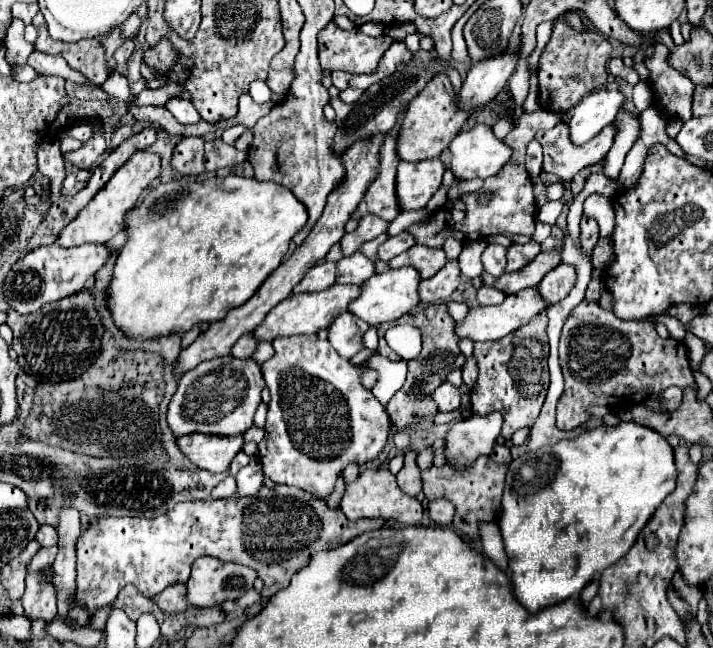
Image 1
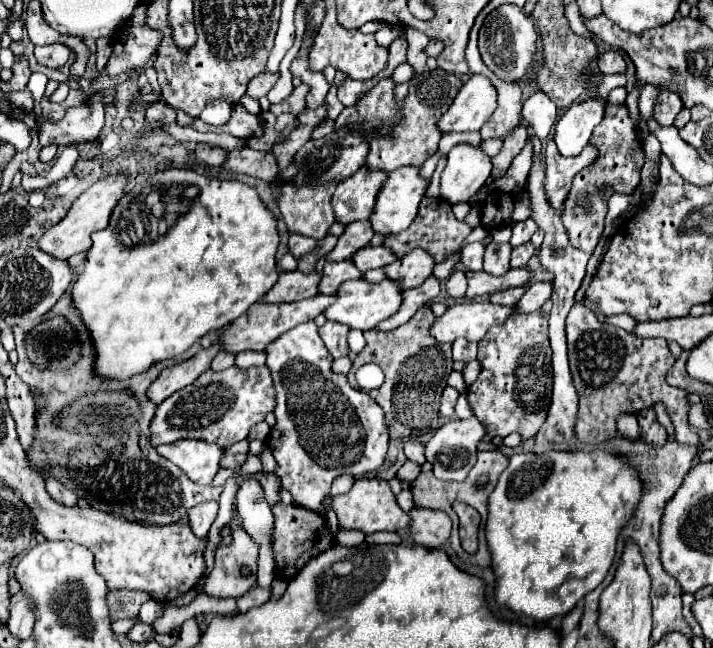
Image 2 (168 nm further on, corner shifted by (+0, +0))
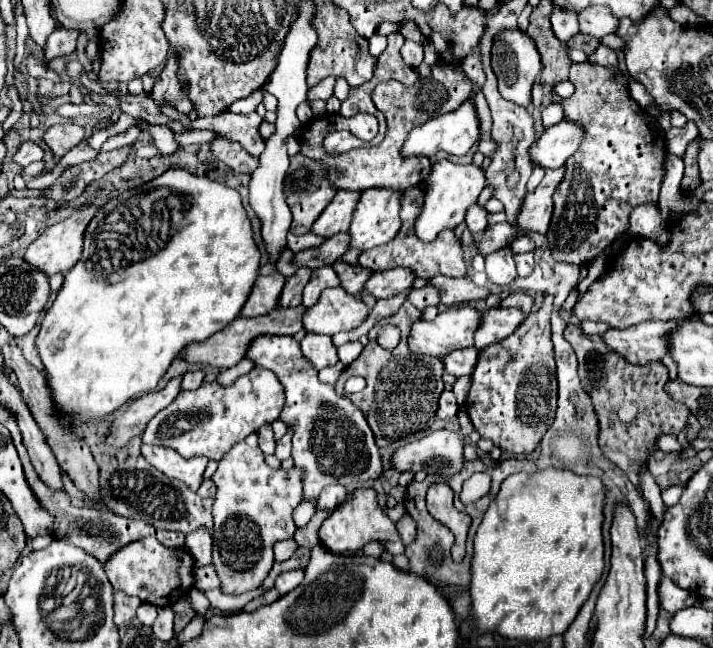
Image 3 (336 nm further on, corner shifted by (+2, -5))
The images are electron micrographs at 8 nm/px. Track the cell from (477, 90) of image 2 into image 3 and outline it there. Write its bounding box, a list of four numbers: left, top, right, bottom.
[401,99,479,157]

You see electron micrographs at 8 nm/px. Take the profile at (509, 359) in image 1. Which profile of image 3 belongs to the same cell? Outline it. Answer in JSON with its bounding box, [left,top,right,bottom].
[465,295,557,453]

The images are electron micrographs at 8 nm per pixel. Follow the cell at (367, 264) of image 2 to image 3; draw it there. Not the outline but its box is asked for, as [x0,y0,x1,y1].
[333,261,373,295]

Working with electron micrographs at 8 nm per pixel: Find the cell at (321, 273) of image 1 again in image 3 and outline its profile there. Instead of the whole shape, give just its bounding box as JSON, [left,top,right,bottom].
[241,273,285,317]

